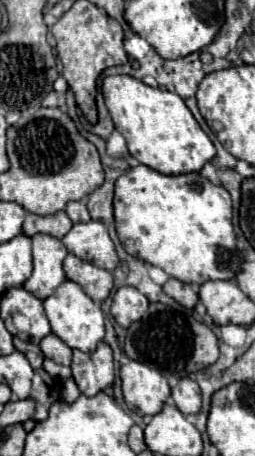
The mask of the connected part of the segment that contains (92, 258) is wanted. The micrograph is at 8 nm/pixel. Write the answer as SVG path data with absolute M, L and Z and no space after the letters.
M90 220L86 224L74 224L72 230L62 238L62 242L70 254L98 268L112 272L118 264L118 256L108 236L108 230L98 220Z

